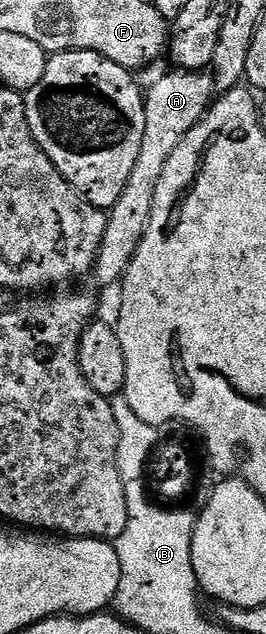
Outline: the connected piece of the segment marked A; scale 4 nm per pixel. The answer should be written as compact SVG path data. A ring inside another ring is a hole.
M170 69L170 74L165 74L153 87L148 87L145 94L145 115L147 116L147 128L143 132L143 148L139 150L139 160L135 164L135 172L131 172L131 180L127 182L127 188L123 190L123 196L108 211L109 226L105 230L101 253L95 267L95 275L103 285L109 286L112 282L120 283L129 270L131 260L139 248L139 244L145 239L145 233L149 227L149 221L153 215L155 204L155 192L159 188L159 180L163 176L163 168L167 168L167 160L179 148L179 144L200 124L201 119L208 115L215 101L215 79L212 73L199 70Z

